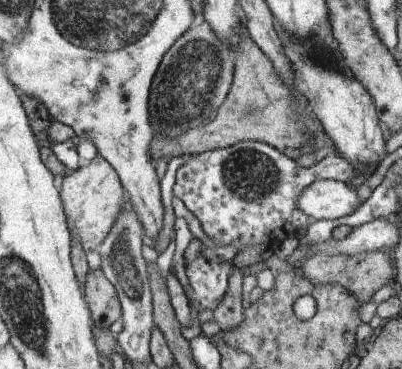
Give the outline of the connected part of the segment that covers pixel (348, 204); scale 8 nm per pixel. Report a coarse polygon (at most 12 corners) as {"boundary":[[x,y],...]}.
{"boundary":[[340,180],[313,183],[299,206],[314,221],[342,219],[365,203]]}

